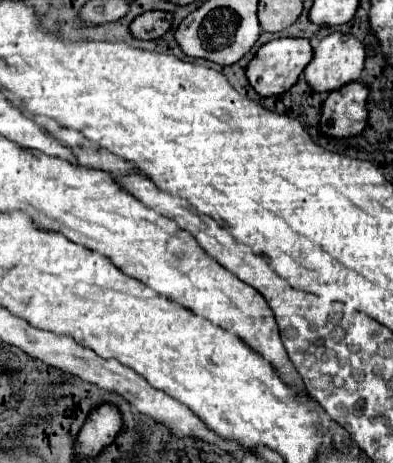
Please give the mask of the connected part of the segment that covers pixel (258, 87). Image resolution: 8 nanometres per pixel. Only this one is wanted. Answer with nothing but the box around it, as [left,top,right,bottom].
[247,37,313,97]

